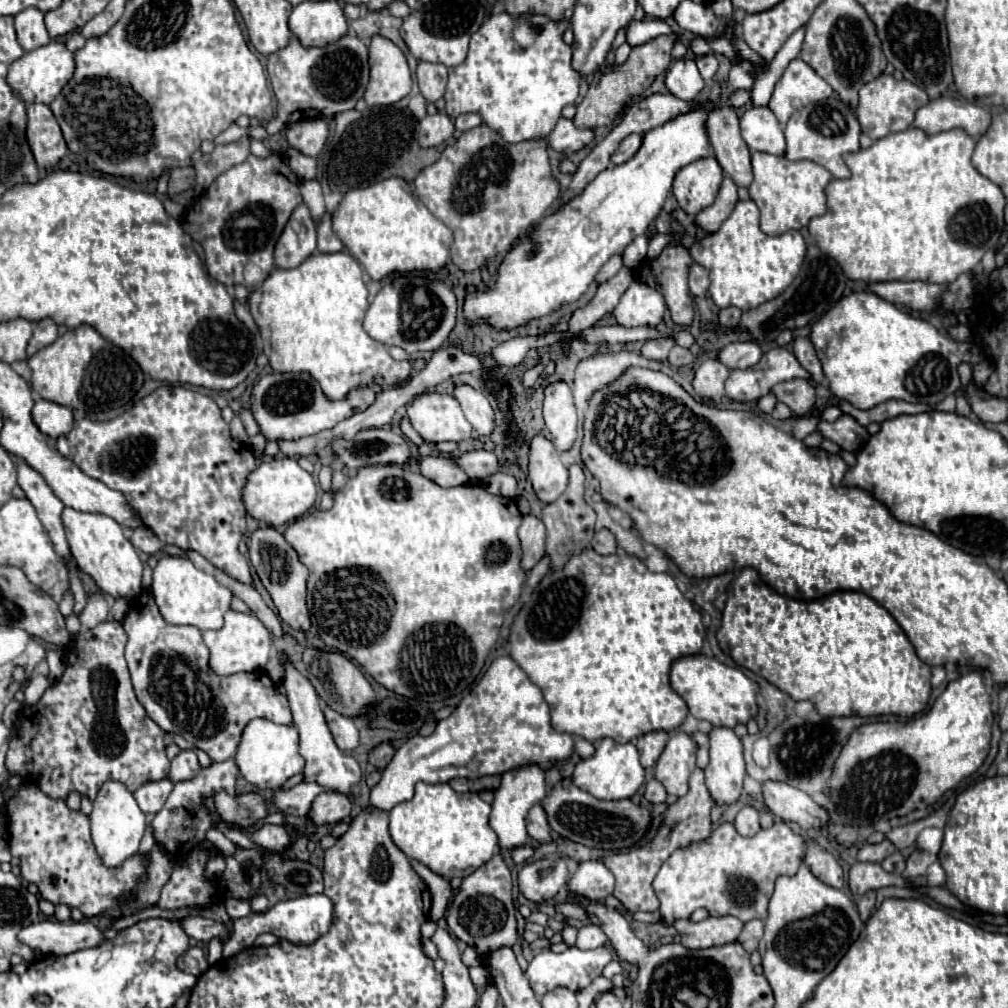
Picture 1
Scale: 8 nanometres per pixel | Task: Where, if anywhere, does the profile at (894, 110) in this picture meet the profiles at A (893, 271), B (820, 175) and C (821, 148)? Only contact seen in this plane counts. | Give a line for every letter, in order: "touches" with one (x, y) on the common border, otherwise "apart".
A: touches (892, 133)
B: apart
C: touches (858, 121)

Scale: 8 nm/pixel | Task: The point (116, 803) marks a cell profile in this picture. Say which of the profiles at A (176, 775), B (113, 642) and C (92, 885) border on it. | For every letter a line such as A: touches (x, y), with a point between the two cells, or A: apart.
A: apart
B: touches (113, 780)
C: touches (99, 854)

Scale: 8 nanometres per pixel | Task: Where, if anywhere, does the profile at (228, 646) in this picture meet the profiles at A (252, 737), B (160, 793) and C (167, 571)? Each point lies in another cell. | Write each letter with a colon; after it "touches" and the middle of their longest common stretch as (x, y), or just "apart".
A: apart
B: apart
C: touches (221, 626)

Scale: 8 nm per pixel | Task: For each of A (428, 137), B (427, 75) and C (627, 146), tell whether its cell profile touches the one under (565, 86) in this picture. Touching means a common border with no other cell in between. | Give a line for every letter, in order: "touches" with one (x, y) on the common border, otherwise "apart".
A: touches (447, 114)
B: touches (446, 84)
C: apart

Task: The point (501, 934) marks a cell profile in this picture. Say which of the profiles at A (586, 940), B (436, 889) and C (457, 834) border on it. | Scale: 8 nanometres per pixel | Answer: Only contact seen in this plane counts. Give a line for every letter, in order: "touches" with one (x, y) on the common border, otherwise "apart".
A: apart
B: touches (449, 902)
C: touches (481, 864)

